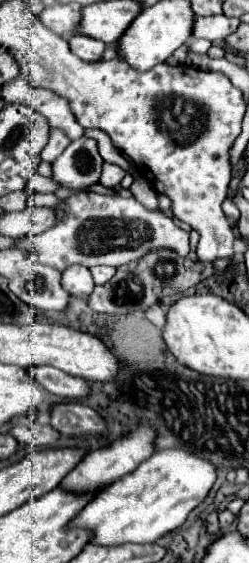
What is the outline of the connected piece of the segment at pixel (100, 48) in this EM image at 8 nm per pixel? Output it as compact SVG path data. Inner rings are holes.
M74 34L74 36L70 36L68 44L70 44L70 50L72 50L78 58L82 58L82 60L86 60L86 62L96 62L96 60L100 60L100 56L102 56L102 52L104 52L104 48L106 48L106 44L104 44L102 40L90 38L90 36L86 36L86 34Z

